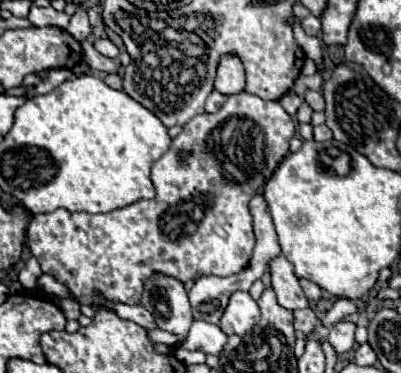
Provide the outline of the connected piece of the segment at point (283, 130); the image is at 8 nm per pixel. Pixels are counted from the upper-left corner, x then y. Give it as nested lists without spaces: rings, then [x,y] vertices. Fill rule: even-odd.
[[[238,93],[238,95],[230,95],[228,101],[224,103],[224,107],[216,113],[202,113],[196,115],[194,119],[190,119],[182,133],[178,137],[172,139],[172,147],[168,149],[168,153],[164,153],[154,165],[152,165],[152,183],[156,187],[156,197],[152,201],[138,201],[132,203],[124,209],[116,209],[112,213],[70,213],[66,209],[58,209],[46,215],[34,215],[30,225],[28,225],[28,245],[32,255],[40,261],[40,267],[44,273],[50,273],[52,277],[56,277],[60,283],[64,283],[78,299],[90,299],[94,289],[100,289],[100,293],[110,299],[110,301],[122,301],[128,305],[136,305],[140,303],[140,295],[142,295],[142,283],[144,279],[148,279],[152,273],[160,271],[164,275],[172,275],[180,281],[190,281],[190,279],[198,279],[202,275],[218,275],[218,277],[228,277],[234,273],[240,273],[244,267],[248,267],[250,259],[252,259],[252,249],[256,245],[256,237],[252,231],[252,215],[250,215],[250,199],[258,193],[258,189],[262,189],[268,181],[268,177],[272,177],[272,173],[276,171],[276,167],[280,165],[280,161],[288,155],[288,143],[296,133],[296,125],[292,121],[292,117],[282,109],[282,105],[278,101],[264,101],[256,95],[250,93]]]

